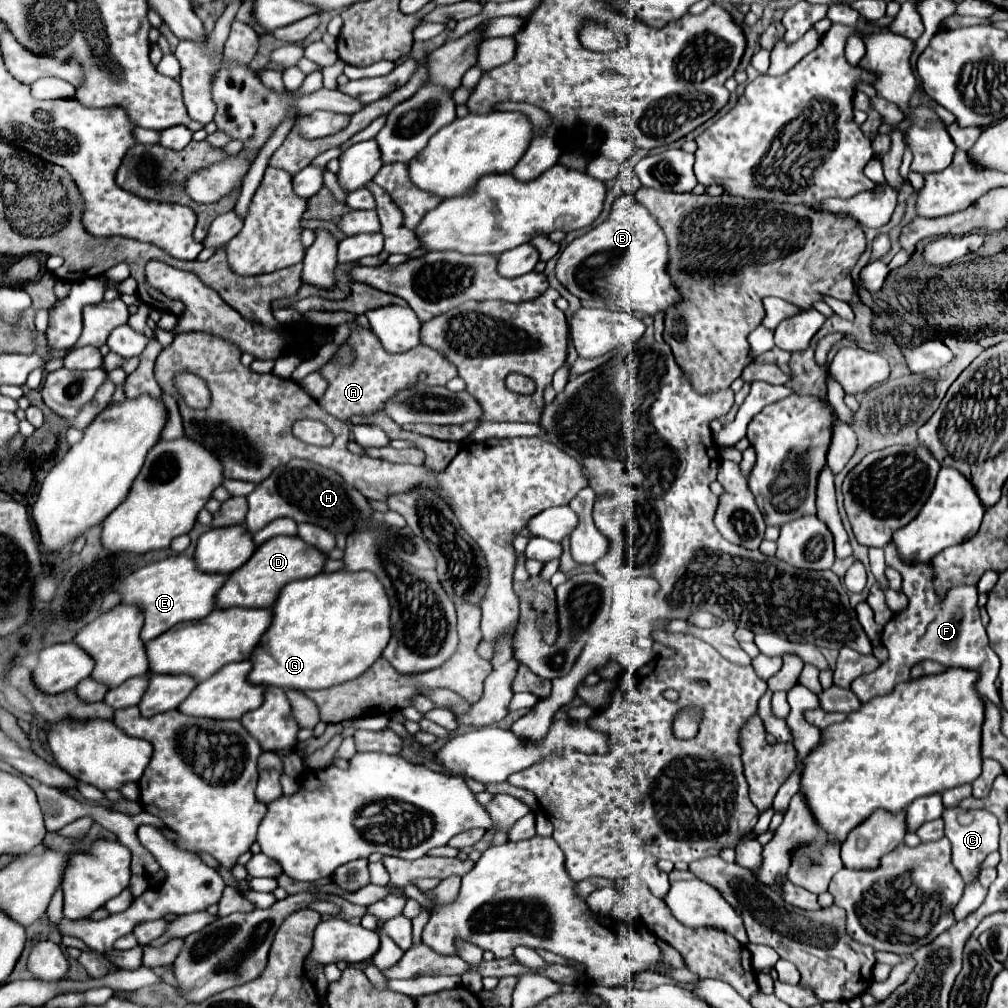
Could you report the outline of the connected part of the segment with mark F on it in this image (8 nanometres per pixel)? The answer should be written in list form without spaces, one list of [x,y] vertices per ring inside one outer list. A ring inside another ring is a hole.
[[[888,543],[884,547],[886,553],[886,565],[896,569],[902,575],[902,593],[908,597],[908,607],[894,613],[894,617],[886,623],[882,631],[882,643],[888,647],[890,657],[886,663],[882,663],[876,671],[858,677],[852,683],[852,691],[856,697],[866,703],[874,697],[890,693],[898,683],[906,681],[910,677],[910,669],[924,661],[934,659],[942,663],[944,667],[968,667],[976,669],[982,679],[976,683],[978,692],[998,707],[1000,695],[994,687],[994,681],[998,677],[1000,661],[998,655],[988,645],[988,635],[984,625],[980,623],[980,611],[978,611],[978,589],[976,585],[954,585],[946,591],[944,597],[940,597],[934,589],[934,569],[932,561],[928,563],[906,563],[902,557],[898,557],[898,551],[894,543]]]

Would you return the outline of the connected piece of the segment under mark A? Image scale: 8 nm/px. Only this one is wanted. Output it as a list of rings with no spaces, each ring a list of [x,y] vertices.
[[[354,329],[346,343],[356,351],[356,361],[350,367],[340,367],[330,361],[320,369],[330,387],[318,403],[326,413],[340,421],[348,421],[352,415],[368,415],[384,409],[384,403],[398,391],[412,387],[420,373],[428,375],[428,385],[446,385],[452,377],[458,375],[456,367],[428,345],[418,345],[404,353],[388,353],[382,349],[378,337],[374,337],[374,333],[368,329]]]

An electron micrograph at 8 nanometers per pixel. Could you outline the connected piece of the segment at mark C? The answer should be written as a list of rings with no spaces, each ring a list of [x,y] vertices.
[[[960,807],[956,809],[946,809],[942,813],[944,825],[946,825],[946,837],[952,843],[952,861],[958,869],[958,873],[964,879],[964,885],[970,885],[978,879],[980,869],[984,859],[998,849],[998,835],[1000,835],[1000,827],[998,821],[992,813],[986,813],[984,809],[976,809],[976,811],[962,811]]]

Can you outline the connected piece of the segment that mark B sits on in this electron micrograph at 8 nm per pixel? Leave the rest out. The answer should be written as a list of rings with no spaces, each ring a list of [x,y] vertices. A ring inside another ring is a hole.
[[[620,195],[616,201],[614,201],[614,205],[612,205],[612,211],[610,211],[610,215],[608,215],[608,219],[604,221],[604,223],[600,223],[600,225],[596,225],[596,227],[592,227],[590,231],[586,231],[582,237],[578,237],[578,239],[574,239],[564,251],[562,251],[562,255],[560,255],[560,259],[558,259],[558,265],[556,265],[556,277],[558,277],[558,281],[570,291],[570,293],[574,293],[578,299],[586,299],[586,301],[598,301],[598,303],[604,303],[604,308],[584,308],[584,309],[610,309],[610,311],[628,311],[628,313],[632,313],[632,311],[638,311],[638,313],[646,313],[646,315],[656,315],[656,313],[664,313],[666,309],[670,309],[672,305],[678,305],[680,301],[682,301],[682,295],[680,295],[680,291],[676,289],[676,285],[674,285],[674,281],[672,281],[672,277],[668,275],[668,243],[666,243],[666,235],[664,235],[664,231],[660,229],[660,225],[658,225],[658,221],[654,219],[654,215],[644,207],[644,205],[640,205],[638,201],[636,201],[636,197],[632,197],[632,195]]]

